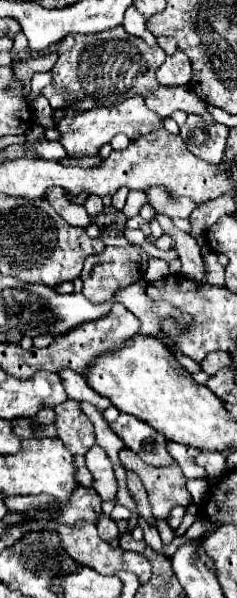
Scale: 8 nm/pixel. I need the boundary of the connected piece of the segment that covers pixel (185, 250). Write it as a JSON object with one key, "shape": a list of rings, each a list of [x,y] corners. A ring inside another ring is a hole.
{"shape":[[[157,215],[155,219],[163,227],[163,231],[173,237],[175,251],[179,253],[179,259],[183,263],[183,275],[187,275],[189,279],[195,279],[197,283],[205,283],[207,265],[205,265],[205,259],[201,255],[201,247],[197,245],[197,241],[189,233],[181,233],[179,229],[175,229],[167,215]]]}

